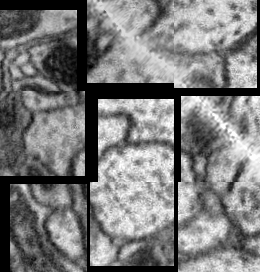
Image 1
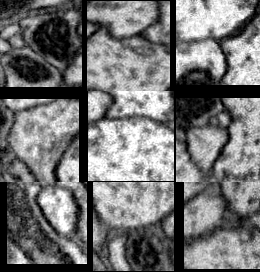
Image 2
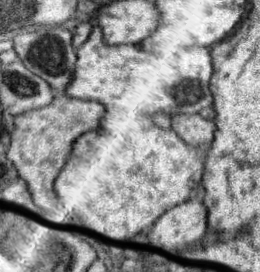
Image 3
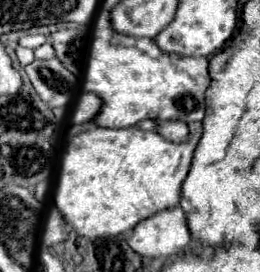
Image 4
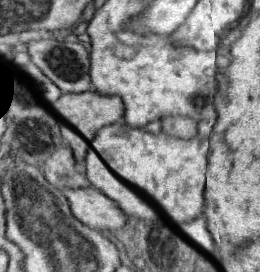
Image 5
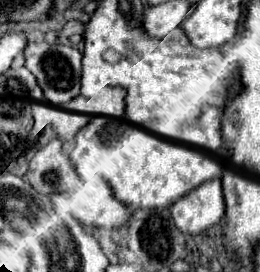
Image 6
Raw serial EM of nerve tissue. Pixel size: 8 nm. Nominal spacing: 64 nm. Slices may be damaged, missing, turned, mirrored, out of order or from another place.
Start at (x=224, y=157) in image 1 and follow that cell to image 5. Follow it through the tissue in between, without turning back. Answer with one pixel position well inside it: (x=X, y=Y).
(x=177, y=127)

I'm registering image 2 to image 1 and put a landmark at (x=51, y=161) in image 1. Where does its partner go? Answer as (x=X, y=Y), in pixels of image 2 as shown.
(x=32, y=161)

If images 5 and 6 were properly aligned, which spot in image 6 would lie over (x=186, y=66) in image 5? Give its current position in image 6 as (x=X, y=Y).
(x=183, y=66)

